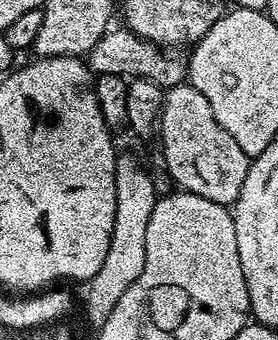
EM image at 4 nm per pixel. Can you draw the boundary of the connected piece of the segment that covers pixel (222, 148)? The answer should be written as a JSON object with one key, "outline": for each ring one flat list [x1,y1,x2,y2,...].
{"outline":[[190,83,169,88,160,106,158,137,159,133,167,176,175,184,177,181,183,192,202,195,202,199,210,199,210,203,229,207,235,205,242,183,246,183,250,158,242,147,238,147,238,143,234,143,226,127,214,119,214,110,210,108,210,103,206,103,206,95,202,95,202,91]]}

